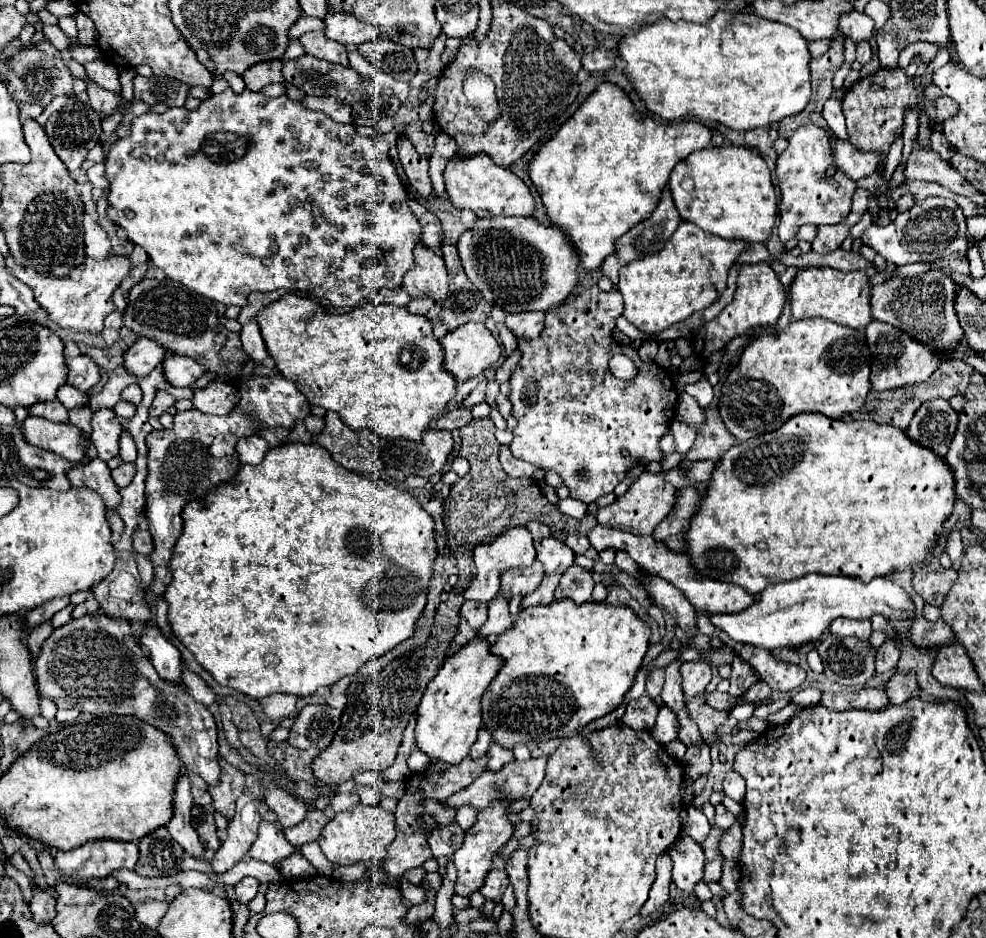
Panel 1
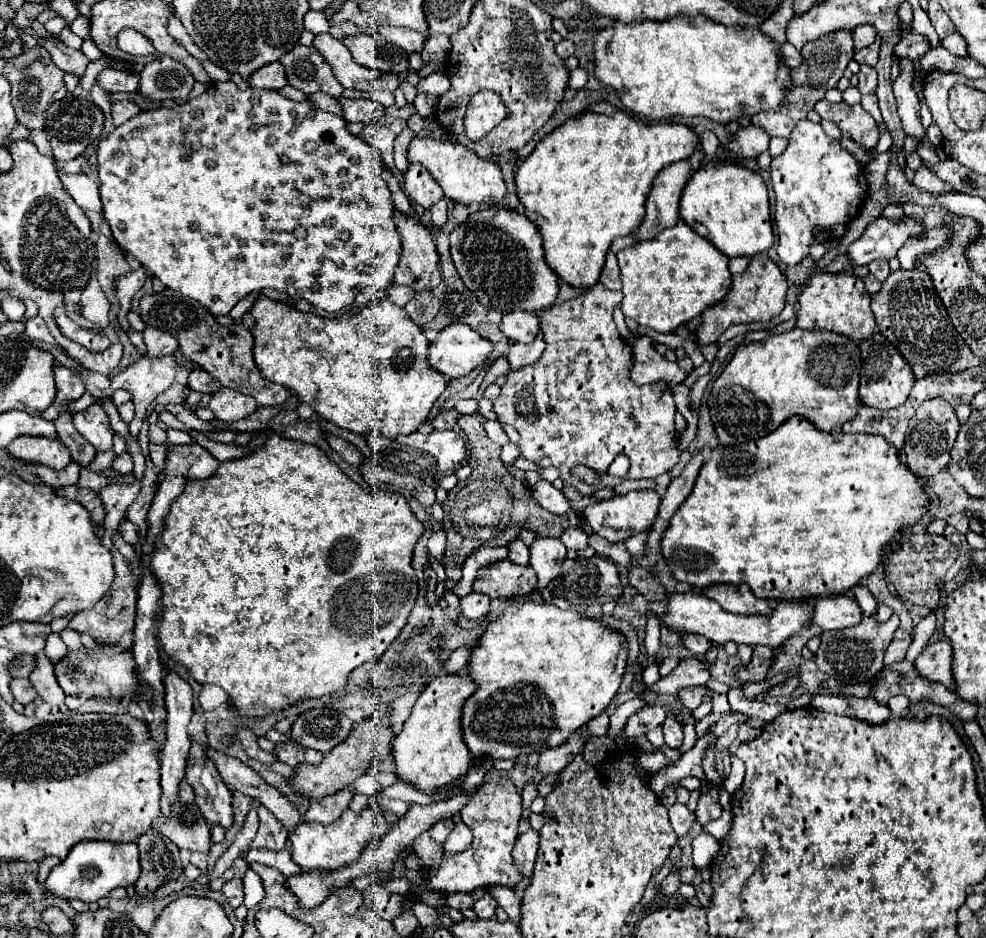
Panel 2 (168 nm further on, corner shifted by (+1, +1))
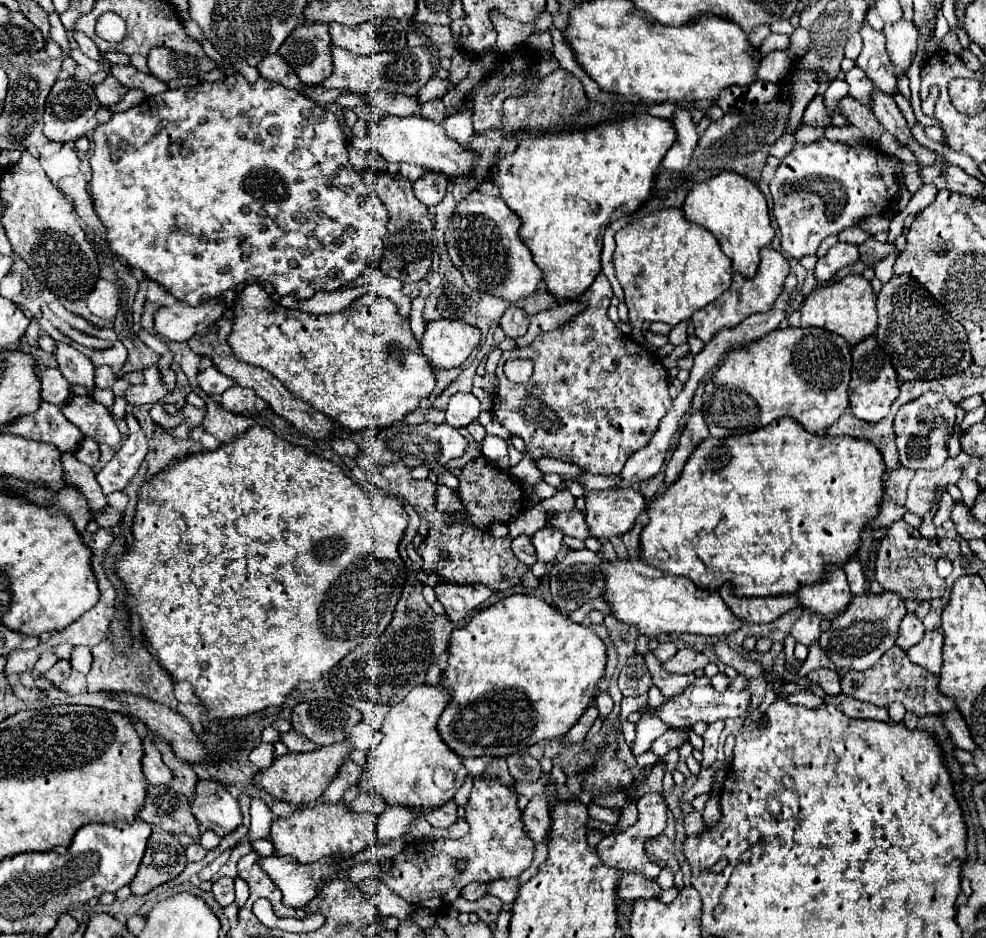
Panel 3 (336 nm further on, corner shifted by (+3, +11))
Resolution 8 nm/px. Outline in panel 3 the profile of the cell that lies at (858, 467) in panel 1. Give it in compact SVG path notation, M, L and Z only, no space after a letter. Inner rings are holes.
M776 420L774 424L768 424L766 428L754 430L750 434L742 436L730 436L730 438L706 438L688 458L684 470L680 472L678 480L670 484L662 494L658 494L654 500L650 500L646 514L648 524L644 526L640 534L640 558L644 564L660 568L662 572L670 572L674 576L686 576L702 590L714 592L724 584L732 586L732 594L740 598L750 596L780 596L780 594L794 594L804 584L818 582L826 566L836 564L844 566L850 558L854 558L854 552L860 546L860 532L868 520L872 520L878 512L878 504L882 500L882 476L884 476L884 464L882 456L878 456L878 450L870 442L854 440L850 436L810 436L808 432L802 432L794 420Z

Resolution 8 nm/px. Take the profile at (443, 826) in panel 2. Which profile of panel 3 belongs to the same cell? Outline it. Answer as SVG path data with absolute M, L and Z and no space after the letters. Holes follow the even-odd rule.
M450 800L442 808L438 808L438 812L426 812L424 818L436 828L448 828L452 822L456 822L456 808L458 804Z

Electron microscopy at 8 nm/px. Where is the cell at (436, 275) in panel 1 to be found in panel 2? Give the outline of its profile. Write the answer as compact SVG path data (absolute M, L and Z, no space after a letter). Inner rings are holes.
M396 212L396 226L402 236L402 258L396 266L394 282L412 290L432 290L440 282L438 252L430 230L416 220Z

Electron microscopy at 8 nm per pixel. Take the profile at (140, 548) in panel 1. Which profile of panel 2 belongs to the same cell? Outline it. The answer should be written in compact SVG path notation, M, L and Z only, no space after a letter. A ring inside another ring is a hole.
M124 520L122 524L120 524L120 536L128 542L128 544L138 544L140 542L140 536L138 536L138 528L130 522L130 520Z

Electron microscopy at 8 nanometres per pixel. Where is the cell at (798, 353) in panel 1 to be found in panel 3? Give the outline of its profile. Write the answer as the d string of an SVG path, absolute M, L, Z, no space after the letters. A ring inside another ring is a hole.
M784 328L784 330L774 330L774 332L770 332L770 336L764 336L762 340L756 340L754 344L746 344L742 348L730 350L726 354L726 358L722 360L722 364L718 366L718 370L712 374L712 380L710 380L710 384L706 384L706 392L702 396L702 412L704 412L704 420L706 420L708 428L710 428L710 436L714 436L714 438L728 438L732 434L748 434L748 432L754 432L758 428L768 426L770 422L774 422L778 418L784 418L784 416L796 420L806 432L822 436L826 432L826 428L830 428L850 406L848 404L850 368L852 368L852 356L850 356L850 346L846 344L846 340L826 332L822 328Z

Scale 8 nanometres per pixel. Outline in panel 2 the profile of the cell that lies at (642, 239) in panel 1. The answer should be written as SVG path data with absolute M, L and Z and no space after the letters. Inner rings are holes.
M686 160L660 170L650 190L650 196L646 200L646 216L634 232L634 238L638 242L652 240L656 238L656 234L664 232L666 228L676 226L680 218L678 216L680 190L684 188L684 182L688 180L690 172L692 170Z

